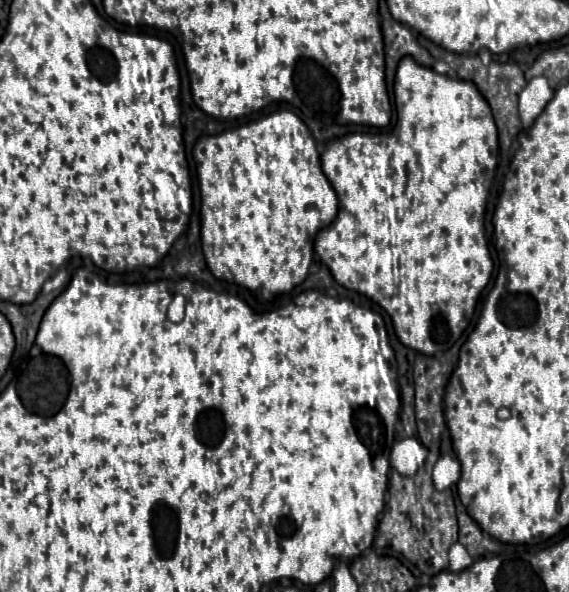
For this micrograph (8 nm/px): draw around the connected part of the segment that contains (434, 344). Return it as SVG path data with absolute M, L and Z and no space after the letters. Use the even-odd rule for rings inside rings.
M403 56L399 60L393 92L395 92L397 122L389 132L379 132L375 136L373 134L359 134L359 132L347 134L343 138L331 140L327 144L325 152L321 154L323 172L329 178L331 186L335 186L335 192L339 196L339 212L337 212L337 218L329 226L325 226L325 230L317 232L315 252L329 266L333 278L341 286L369 296L373 302L377 302L391 316L395 332L405 346L431 356L439 350L449 350L459 340L459 336L463 334L463 330L469 326L469 322L473 318L473 310L475 310L481 290L487 286L487 282L491 278L493 262L491 262L485 234L483 234L483 214L485 214L489 186L495 176L495 166L497 166L497 148L499 148L497 128L493 122L493 114L489 110L489 104L485 102L485 98L481 98L481 92L477 90L477 86L473 86L473 82L451 78L445 74L437 74L435 70L417 64L411 56Z

